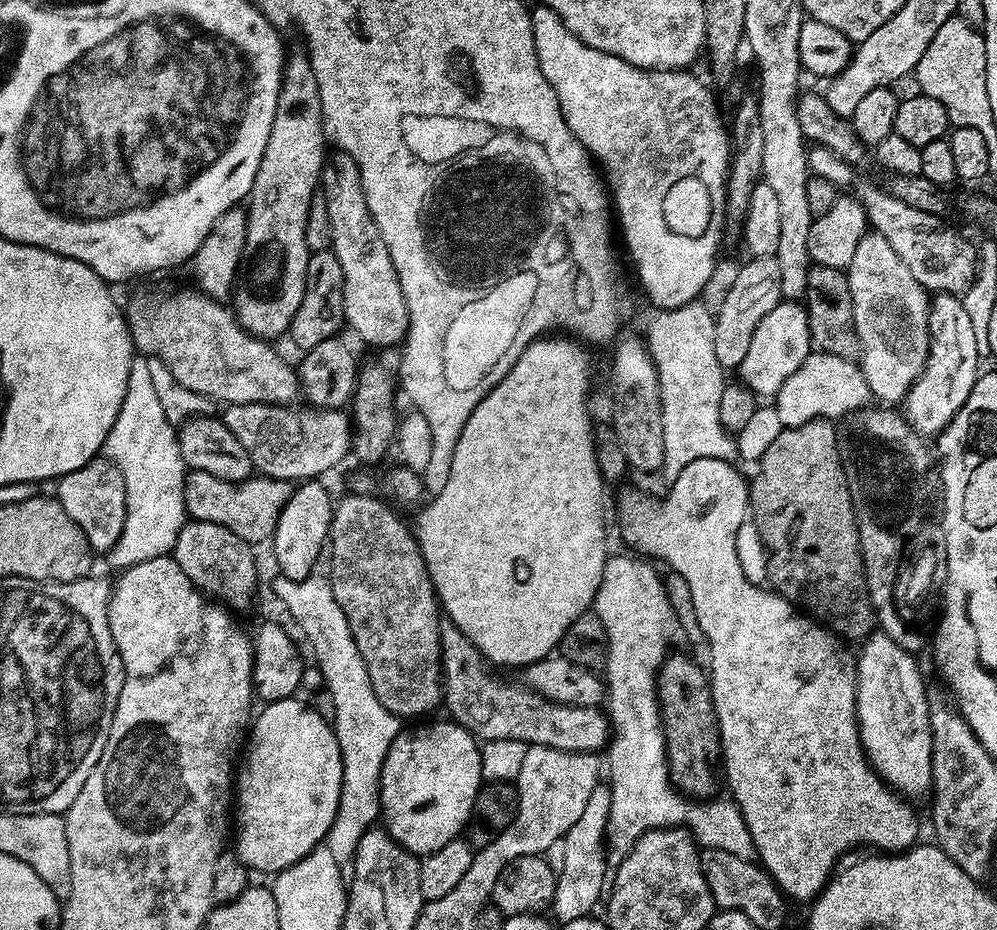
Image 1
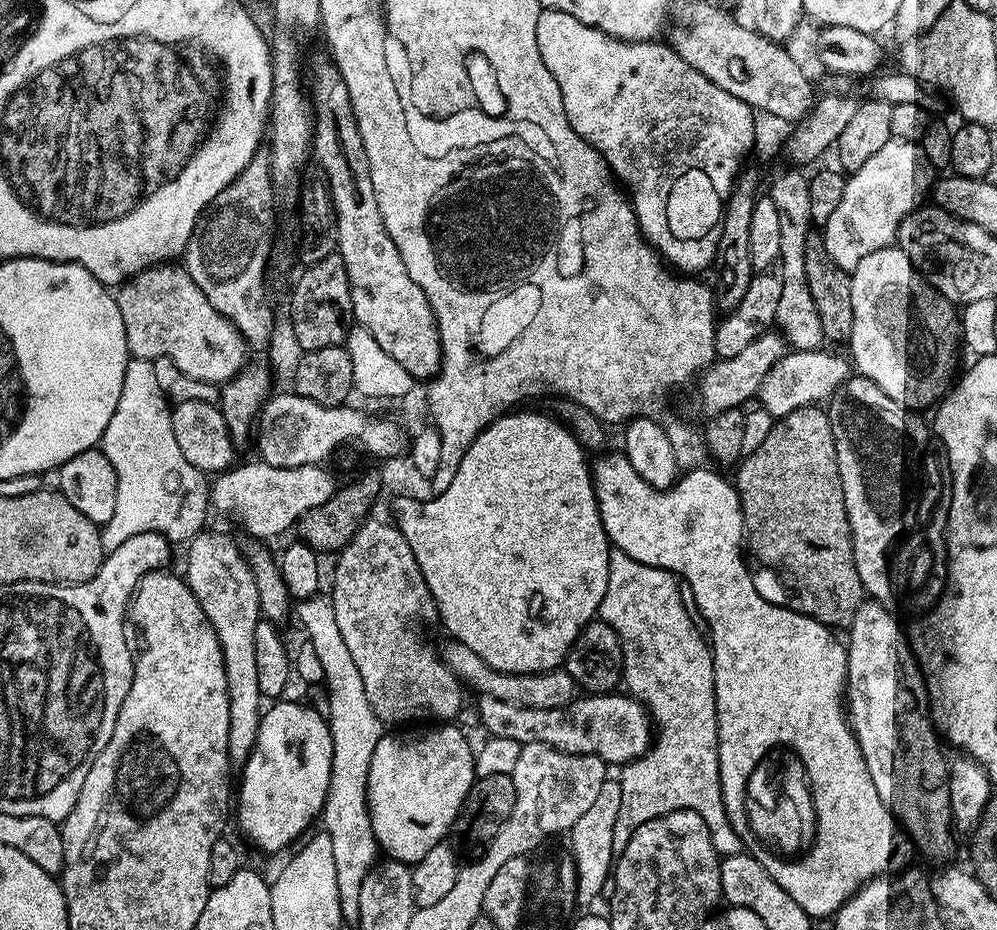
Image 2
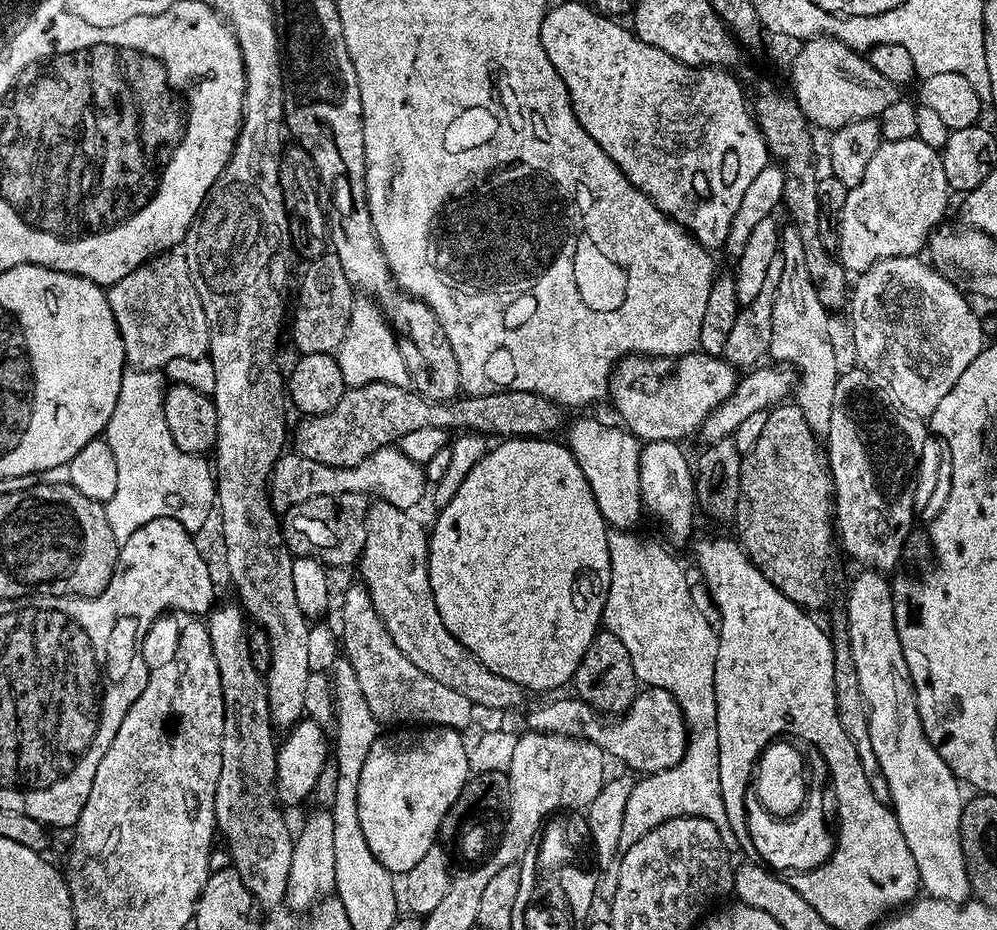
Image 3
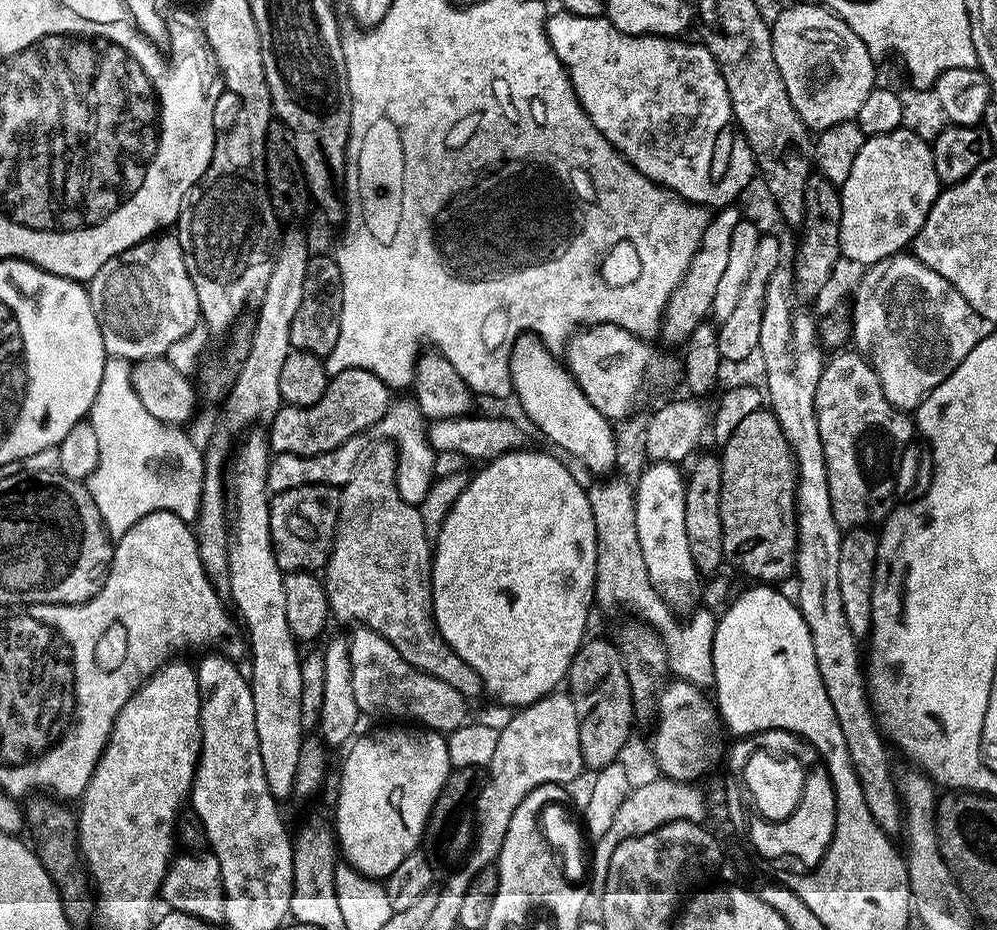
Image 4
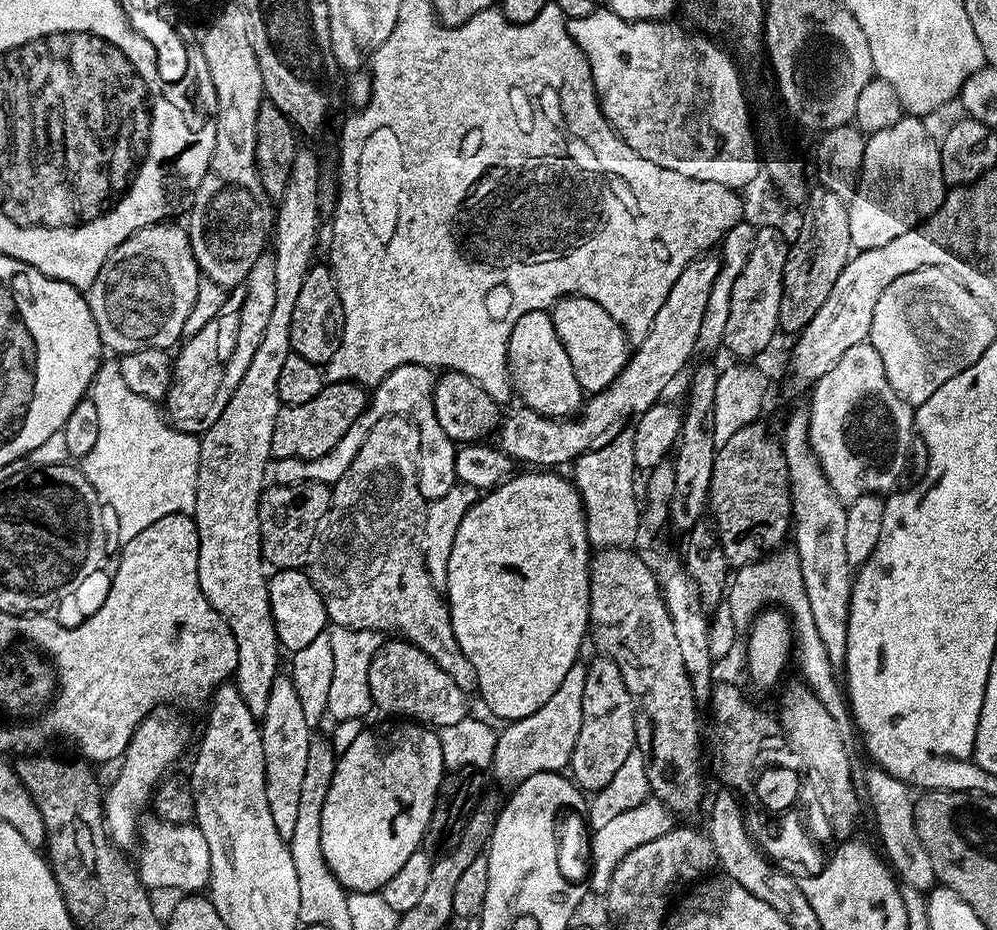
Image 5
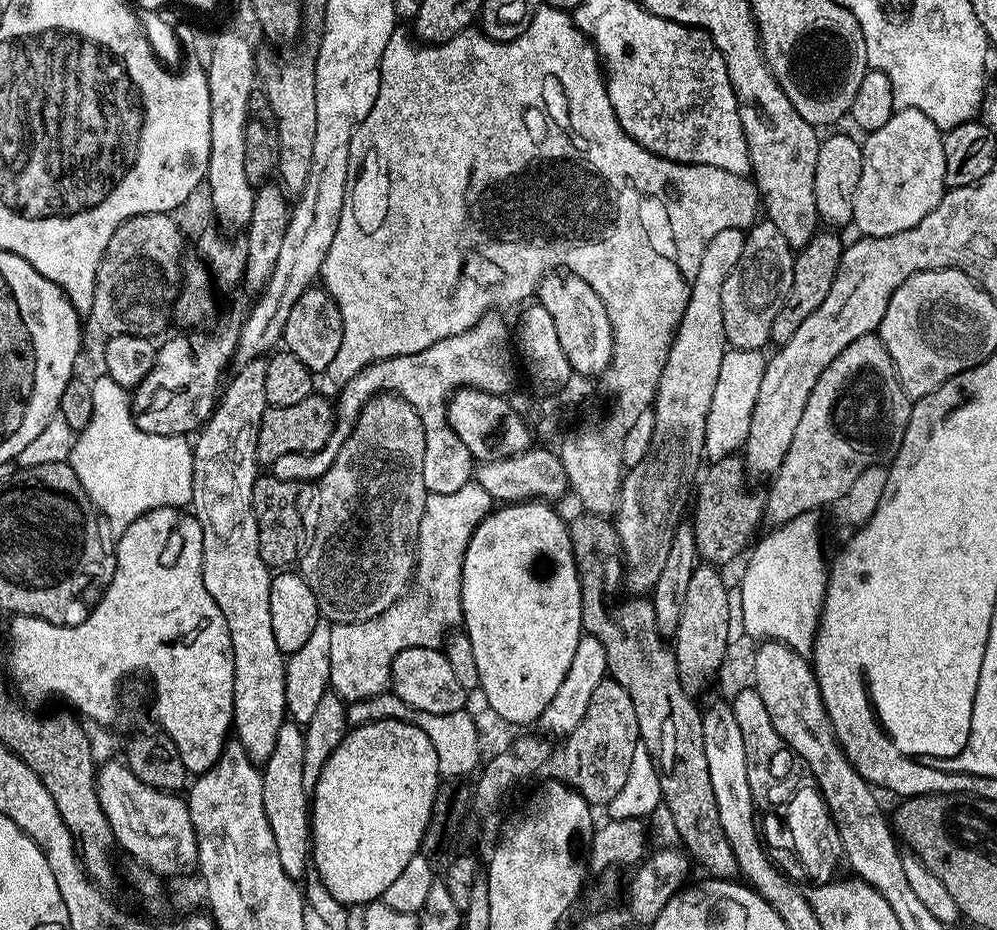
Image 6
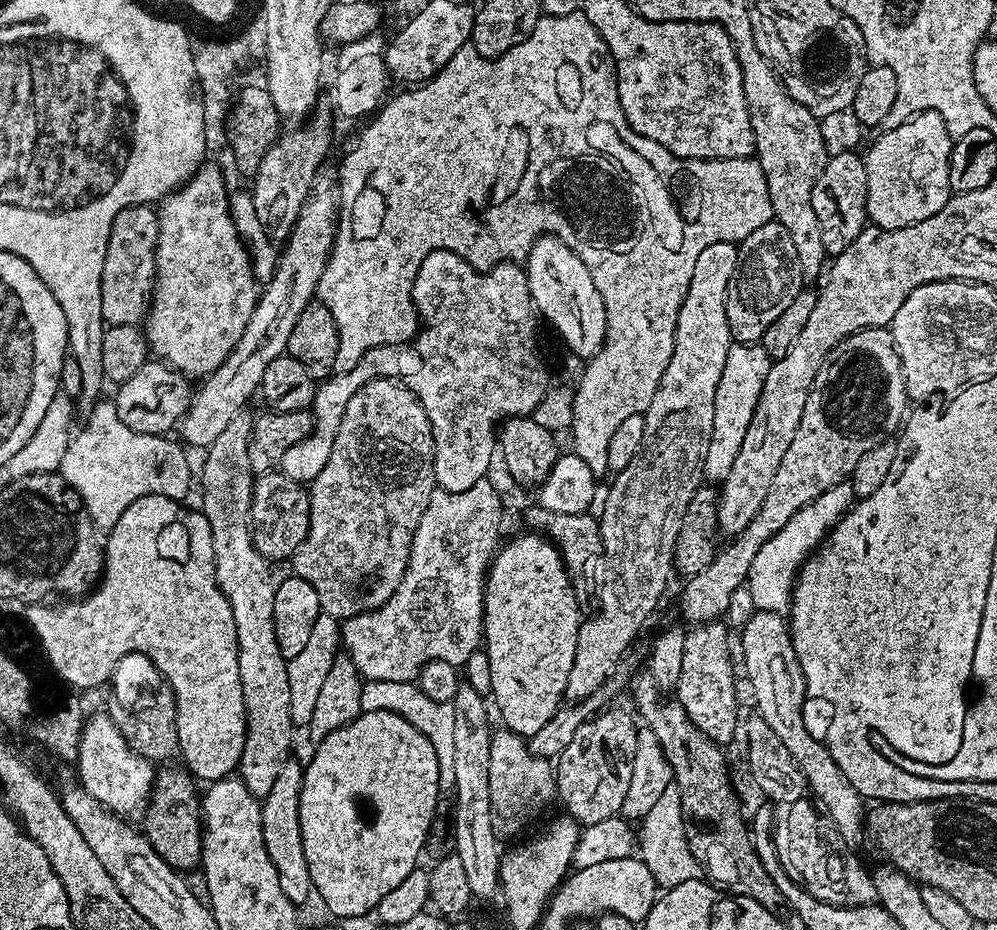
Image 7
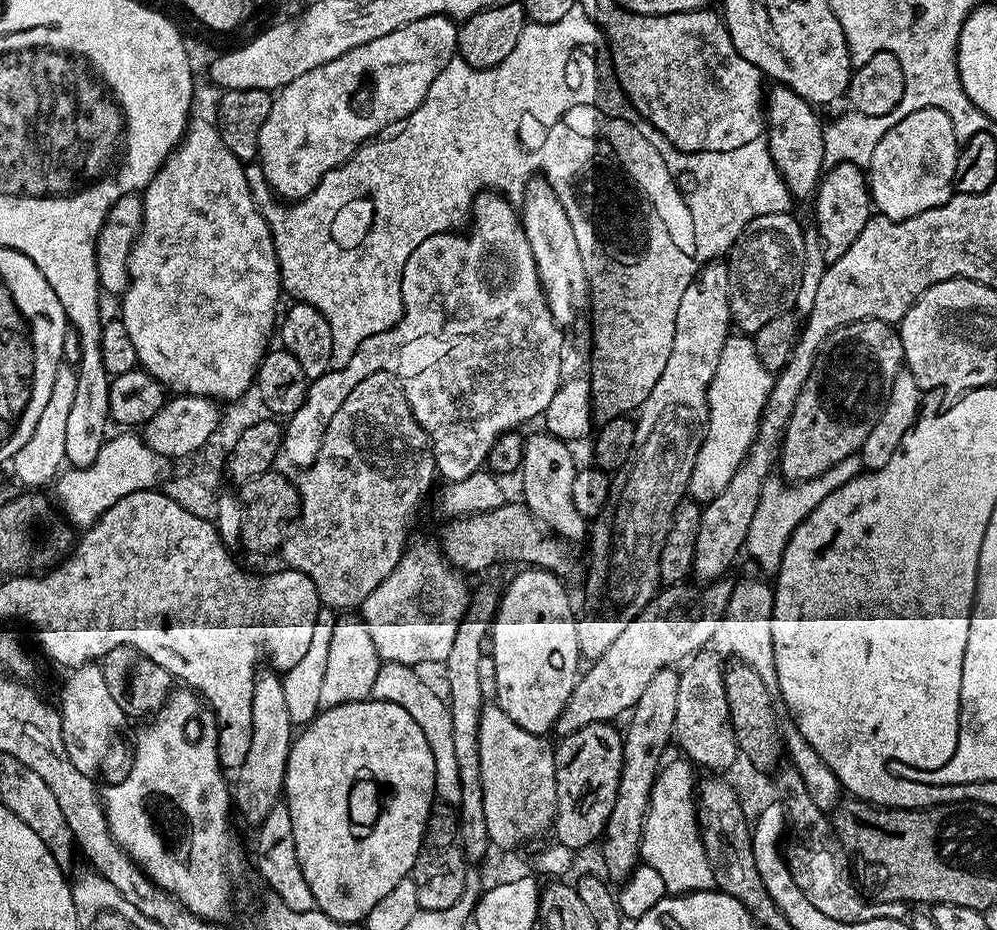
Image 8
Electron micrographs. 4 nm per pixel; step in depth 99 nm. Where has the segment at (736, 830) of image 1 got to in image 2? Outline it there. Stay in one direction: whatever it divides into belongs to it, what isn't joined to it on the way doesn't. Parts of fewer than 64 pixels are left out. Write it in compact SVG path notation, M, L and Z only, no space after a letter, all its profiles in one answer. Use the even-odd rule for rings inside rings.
M611 549L608 558L608 589L600 603L598 616L618 633L626 645L623 687L648 709L658 729L658 735L648 753L633 760L631 764L623 765L621 772L624 773L619 773L622 806L618 810L618 822L614 824L612 843L612 851L616 854L623 852L638 826L683 808L694 810L708 823L717 852L724 856L739 856L745 851L744 843L728 821L722 802L712 649L705 633L700 633L692 621L693 613L690 610L695 609L695 606L696 599L692 596L692 591L686 586L682 587L681 581L673 573L664 568L634 562L634 558L630 558L622 550Z

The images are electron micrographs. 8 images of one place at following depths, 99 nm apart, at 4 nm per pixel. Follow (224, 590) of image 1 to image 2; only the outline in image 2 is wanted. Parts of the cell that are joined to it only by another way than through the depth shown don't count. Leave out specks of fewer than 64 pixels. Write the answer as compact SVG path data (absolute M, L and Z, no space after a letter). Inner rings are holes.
M201 530L192 537L188 548L188 573L186 579L188 588L198 598L198 606L210 618L214 630L218 634L218 642L222 646L224 655L224 669L226 670L226 686L230 698L230 738L228 739L228 759L233 765L243 766L248 761L252 747L256 745L260 730L262 715L262 697L258 690L258 669L254 662L254 626L262 619L258 586L255 585L254 574L241 545L236 545L224 532L208 532Z

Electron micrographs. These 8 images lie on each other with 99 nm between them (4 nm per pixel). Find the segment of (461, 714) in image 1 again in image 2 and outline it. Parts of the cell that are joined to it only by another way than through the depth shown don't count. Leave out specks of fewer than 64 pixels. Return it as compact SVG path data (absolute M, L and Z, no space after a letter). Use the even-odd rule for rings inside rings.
M584 694L565 708L554 710L534 710L526 706L514 706L514 702L498 702L498 698L480 696L480 720L489 737L513 739L522 746L525 744L545 744L559 752L569 752L575 756L597 756L609 766L631 764L640 756L645 756L654 743L654 721L647 708L631 695Z

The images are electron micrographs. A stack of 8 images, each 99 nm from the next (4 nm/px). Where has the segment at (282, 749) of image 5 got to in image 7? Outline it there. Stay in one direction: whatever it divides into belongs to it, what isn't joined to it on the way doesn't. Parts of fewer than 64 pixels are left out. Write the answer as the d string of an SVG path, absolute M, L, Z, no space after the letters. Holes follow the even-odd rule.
M290 758L286 766L282 766L282 774L278 774L270 794L262 797L260 805L262 842L266 846L266 854L270 854L270 862L274 862L274 870L278 870L278 883L282 885L282 891L295 905L305 901L313 888L310 866L306 866L306 850L302 850L302 826L298 818L298 802L303 777L304 769L301 761Z

